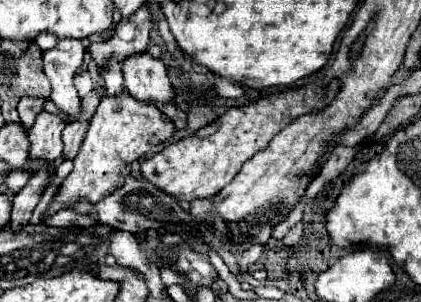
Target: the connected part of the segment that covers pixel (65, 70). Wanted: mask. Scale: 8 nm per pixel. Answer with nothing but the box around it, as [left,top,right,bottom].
[42,39,86,122]

